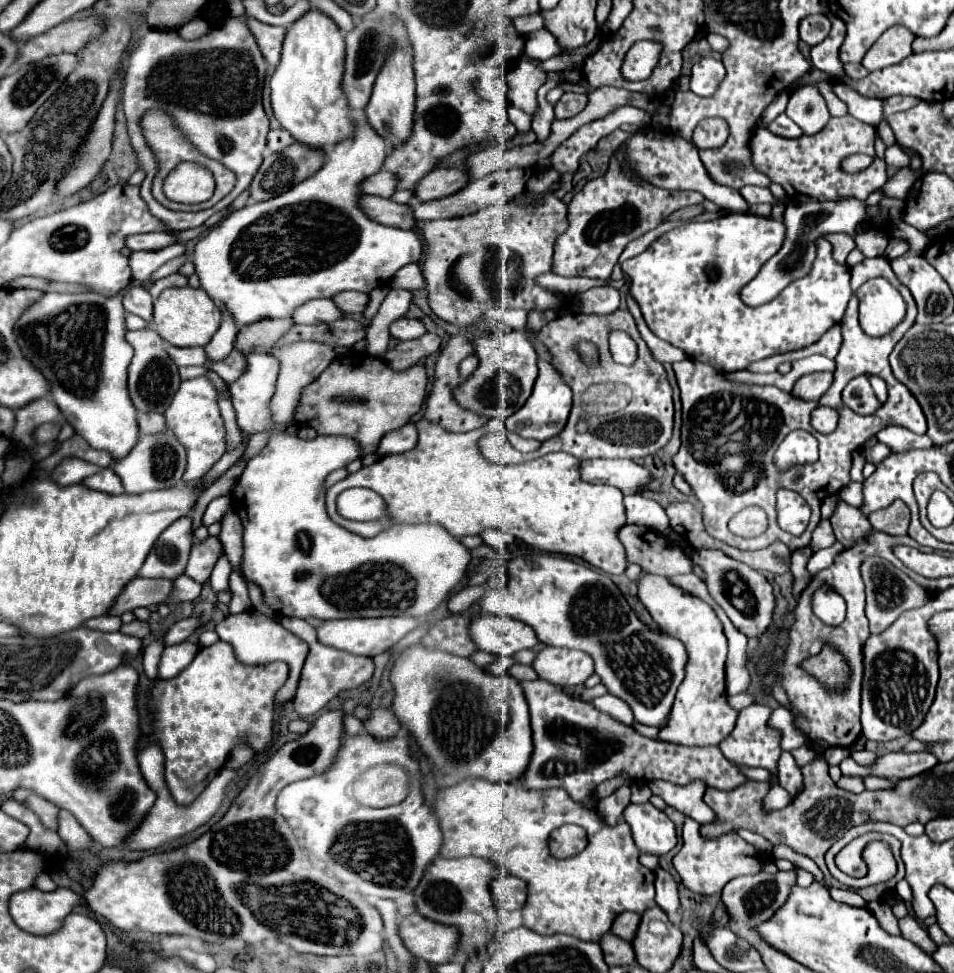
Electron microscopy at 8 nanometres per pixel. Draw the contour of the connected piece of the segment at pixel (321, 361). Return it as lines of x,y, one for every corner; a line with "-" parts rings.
292,343
288,347
282,347
274,353
280,359
280,375
276,381
276,393
270,399
270,413
272,413
272,421
278,419
286,419
290,417
290,413
294,411
294,403
300,401
300,393
302,389
312,383
336,357
334,349
324,345
324,343

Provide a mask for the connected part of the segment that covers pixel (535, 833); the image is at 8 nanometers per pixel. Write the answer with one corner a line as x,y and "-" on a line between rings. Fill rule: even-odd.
464,779
456,787
444,789
436,795
434,811
438,815
444,845
440,849
442,857
482,857
496,863
504,873
514,875
528,885
528,899
522,907
522,925
544,933
564,933
584,941
598,941
604,933
610,931
614,917
622,911
644,911
654,907
654,873
640,865
640,851
634,845
632,831
626,821
608,825
598,817
596,811
584,807
582,803
570,799
564,789
524,789
508,783
488,783
482,779
-
566,823
578,823
588,833
588,845
582,853
556,859
546,847
546,835
552,829
558,829

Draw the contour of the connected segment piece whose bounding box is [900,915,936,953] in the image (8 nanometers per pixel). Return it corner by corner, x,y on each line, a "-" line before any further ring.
904,917
904,919
900,919
900,929
902,929
902,937
906,937
906,939
910,939
912,943
916,943
918,947
922,947
924,951
934,951
936,949
936,945
932,943
932,939
928,937
928,933
926,933
926,929
922,927
922,925
918,925
918,921
914,919
914,917

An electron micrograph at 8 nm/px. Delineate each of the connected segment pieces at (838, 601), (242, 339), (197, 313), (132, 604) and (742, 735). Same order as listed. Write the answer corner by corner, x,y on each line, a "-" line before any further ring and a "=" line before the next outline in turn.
820,587
814,593
812,609
814,609
814,615
820,617
826,625
838,626
846,617
844,599
836,591
832,591
828,587
=
262,319
260,323
252,323
248,327
240,327
234,347
242,355
250,355
254,351
270,351
270,347
292,327
292,319
=
192,287
166,289
154,301
154,329
164,341
176,347
204,347
218,331
220,321
222,313
214,305
214,301
206,295
204,289
192,289
=
136,577
132,583
128,583
120,595
120,601
116,601
112,615
122,615
126,611
134,611
136,607
148,607
164,603
172,595
174,583
168,579
144,579
=
750,705
738,713
738,721
735,727
720,744
721,752
732,763
743,764
749,767
764,767
772,773
772,783
776,783
778,777
778,759
780,759
780,733
772,731
766,721
770,717
772,709
764,705

